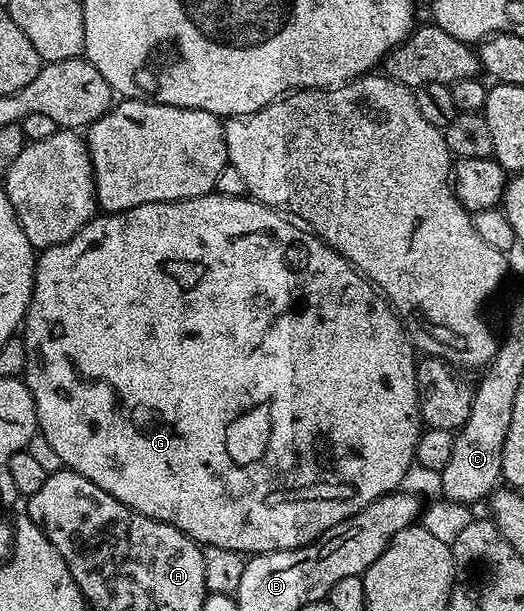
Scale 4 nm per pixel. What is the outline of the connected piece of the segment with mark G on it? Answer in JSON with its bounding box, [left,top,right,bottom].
[21,194,425,554]

